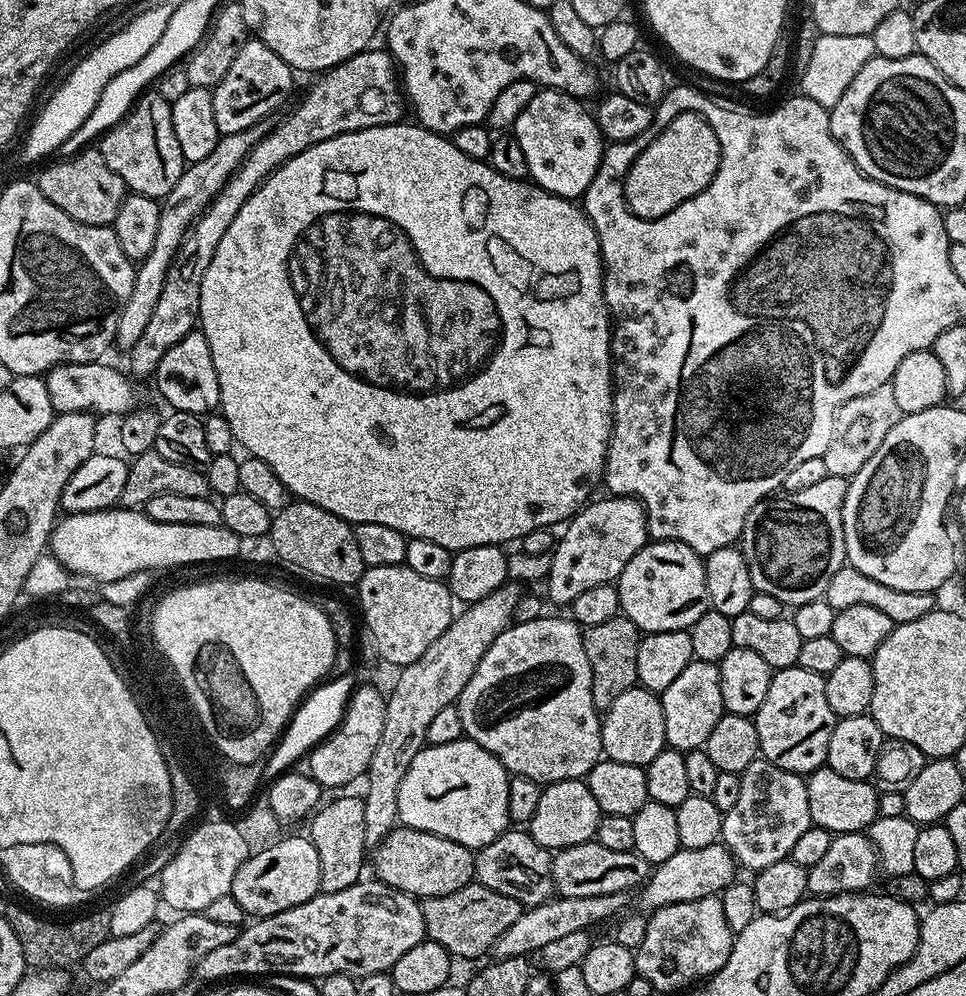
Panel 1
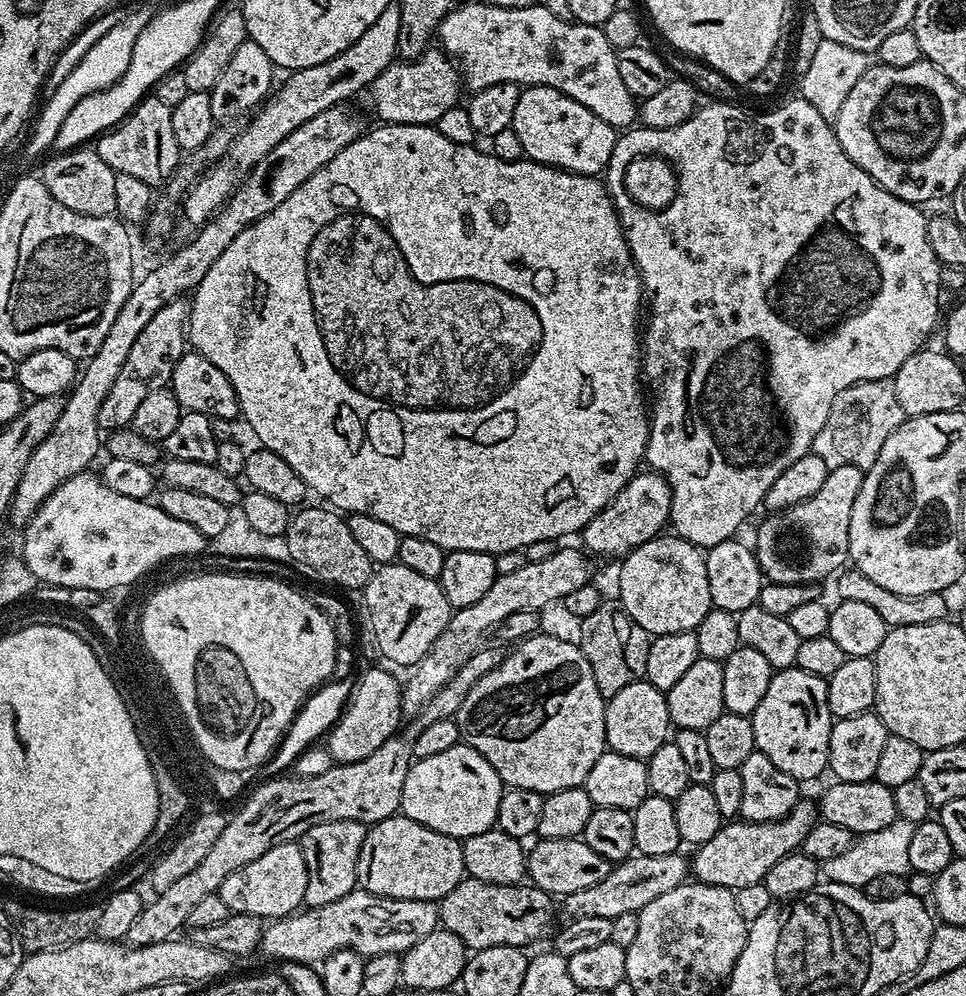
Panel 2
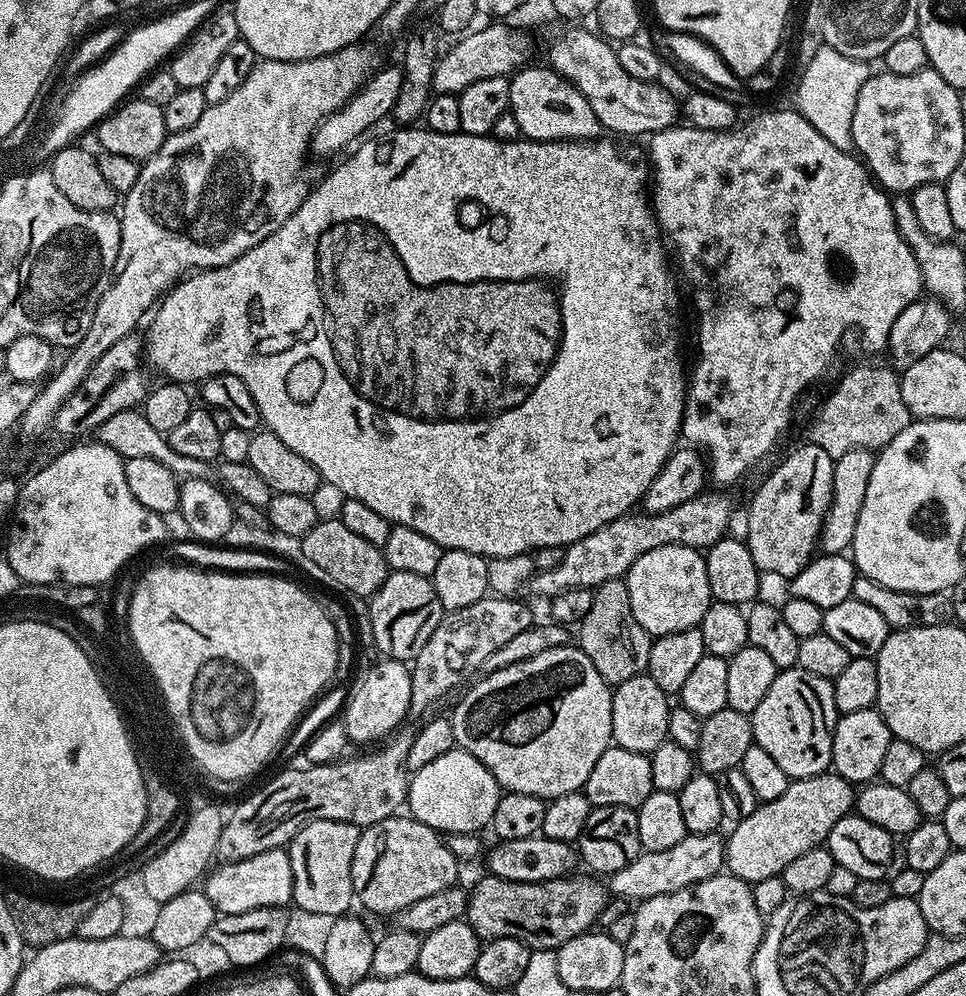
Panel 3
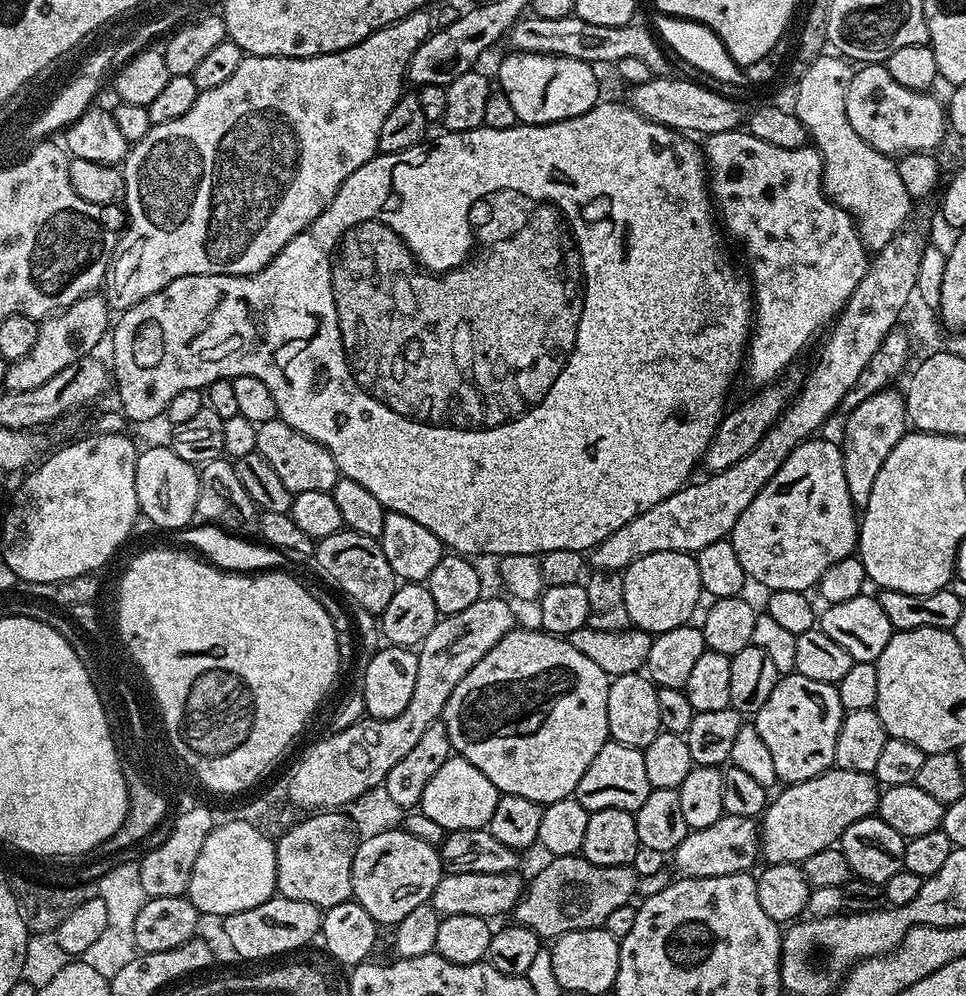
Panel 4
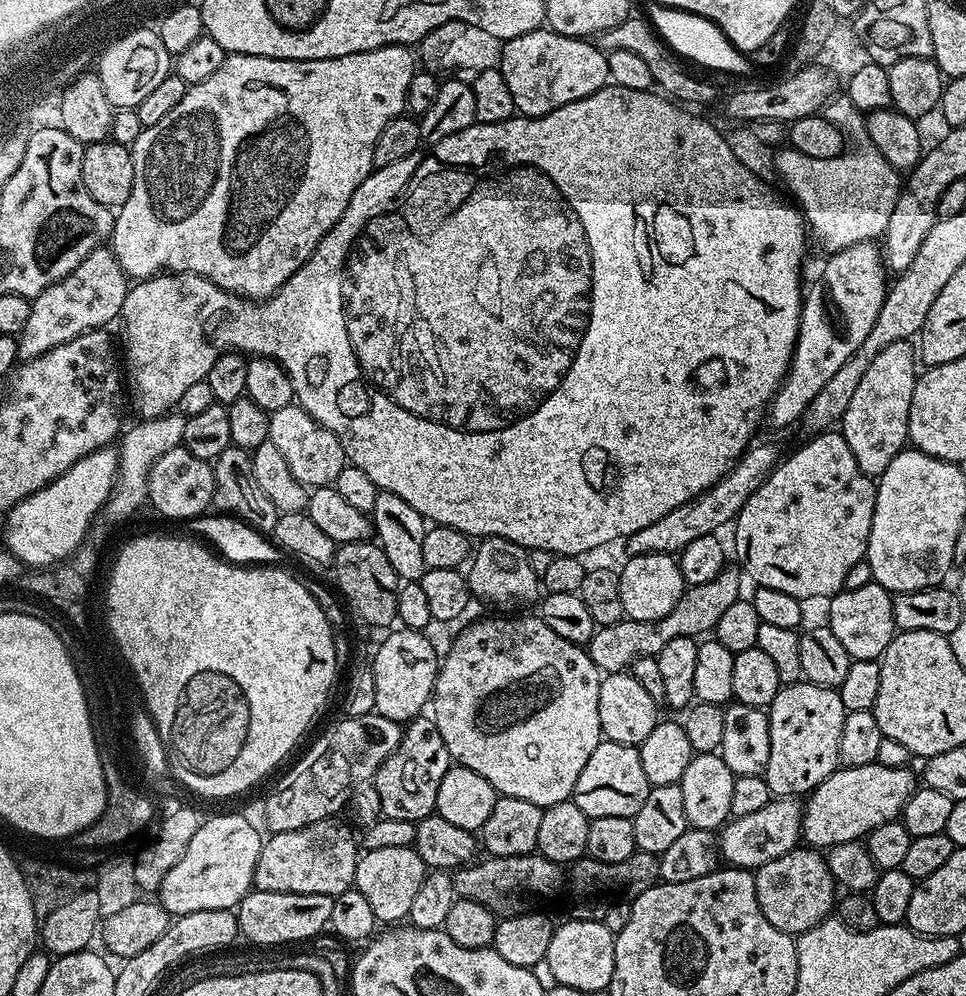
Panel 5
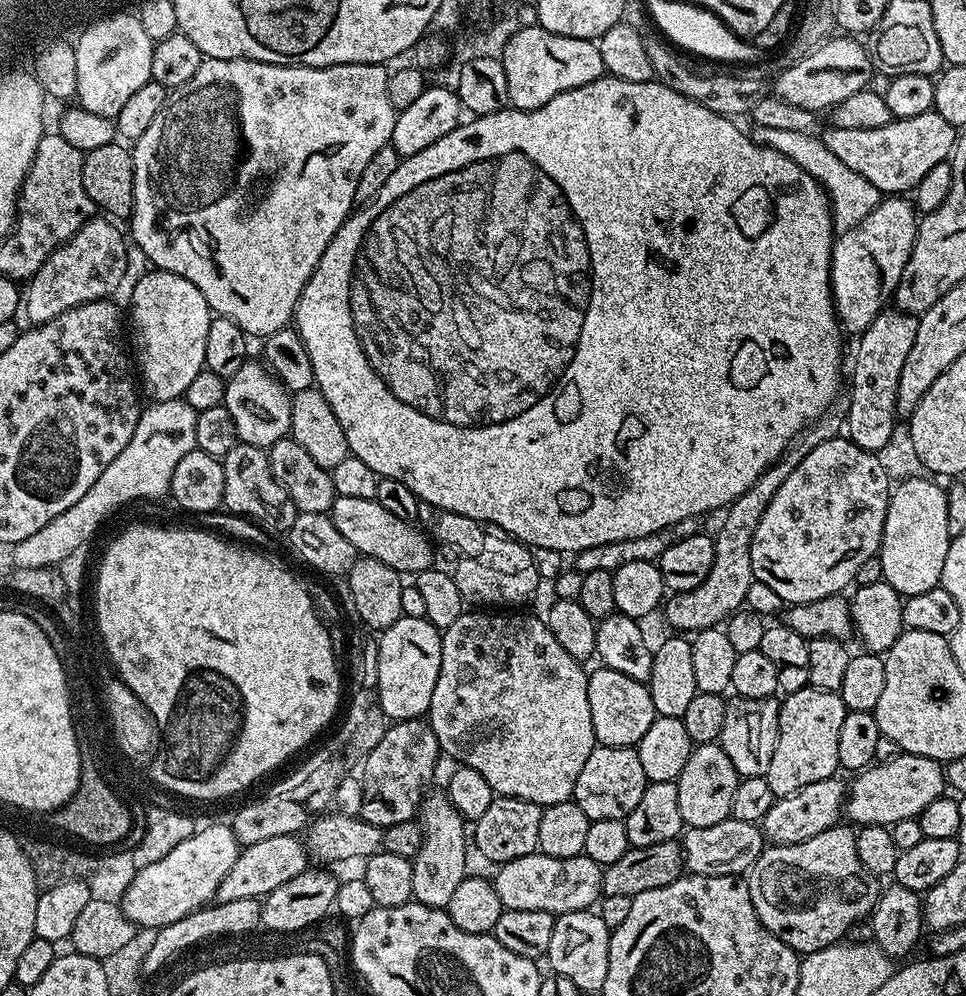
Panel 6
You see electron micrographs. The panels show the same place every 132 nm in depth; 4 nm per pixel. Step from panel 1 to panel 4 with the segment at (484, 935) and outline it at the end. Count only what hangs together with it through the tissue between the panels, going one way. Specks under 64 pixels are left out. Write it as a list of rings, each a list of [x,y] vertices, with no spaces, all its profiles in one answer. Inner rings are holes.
[[[583,854],[575,856],[553,856],[547,861],[549,864],[533,878],[527,881],[522,895],[516,901],[514,909],[515,923],[523,928],[534,930],[541,938],[555,938],[565,936],[574,930],[586,930],[587,928],[603,928],[606,918],[618,906],[632,904],[636,896],[636,883],[638,872],[635,867],[623,864],[622,866],[598,866],[590,862]]]

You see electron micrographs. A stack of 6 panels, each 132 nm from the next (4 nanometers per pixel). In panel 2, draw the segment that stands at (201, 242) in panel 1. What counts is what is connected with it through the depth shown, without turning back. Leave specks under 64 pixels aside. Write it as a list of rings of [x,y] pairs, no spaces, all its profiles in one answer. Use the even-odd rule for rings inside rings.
[[[429,47],[417,60],[397,59],[376,78],[366,89],[368,104],[377,116],[377,121],[386,124],[427,124],[435,125],[446,110],[461,103],[462,77],[459,68],[447,52],[439,47]],[[181,298],[162,306],[150,323],[138,334],[134,346],[130,346],[130,355],[122,365],[118,378],[114,378],[114,386],[110,386],[110,394],[106,394],[106,402],[102,402],[102,410],[98,410],[98,422],[101,429],[115,430],[131,425],[138,406],[154,390],[162,390],[172,383],[174,366],[178,366],[178,358],[182,358],[188,344],[188,310],[190,304]]]

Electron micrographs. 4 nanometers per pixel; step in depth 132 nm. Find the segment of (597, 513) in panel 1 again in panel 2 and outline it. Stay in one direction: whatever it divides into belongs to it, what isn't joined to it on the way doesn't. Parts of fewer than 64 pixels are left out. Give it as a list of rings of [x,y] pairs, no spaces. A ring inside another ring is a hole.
[[[651,470],[637,471],[636,475],[630,478],[630,482],[626,482],[626,486],[618,490],[616,497],[584,527],[583,547],[593,557],[594,555],[617,556],[617,558],[627,556],[631,549],[650,542],[665,531],[669,523],[671,501],[672,491],[660,473]]]

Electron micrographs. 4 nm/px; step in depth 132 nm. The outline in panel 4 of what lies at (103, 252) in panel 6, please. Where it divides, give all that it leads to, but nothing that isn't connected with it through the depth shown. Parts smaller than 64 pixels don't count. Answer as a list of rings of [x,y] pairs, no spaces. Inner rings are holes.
[[[103,295],[84,296],[70,307],[62,309],[56,315],[39,321],[38,342],[34,342],[30,354],[26,358],[18,358],[8,365],[6,382],[3,387],[10,392],[34,390],[34,386],[42,386],[42,382],[50,382],[54,374],[66,370],[66,366],[74,366],[82,358],[93,355],[100,343],[105,343],[110,332],[110,309]]]

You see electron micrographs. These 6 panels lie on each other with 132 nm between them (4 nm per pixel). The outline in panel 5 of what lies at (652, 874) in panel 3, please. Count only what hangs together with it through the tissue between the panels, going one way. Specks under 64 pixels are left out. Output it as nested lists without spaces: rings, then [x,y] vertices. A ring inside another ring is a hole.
[[[773,798],[754,814],[732,816],[718,832],[719,855],[725,865],[755,870],[782,854],[792,852],[801,843],[800,817],[802,804],[796,798]]]

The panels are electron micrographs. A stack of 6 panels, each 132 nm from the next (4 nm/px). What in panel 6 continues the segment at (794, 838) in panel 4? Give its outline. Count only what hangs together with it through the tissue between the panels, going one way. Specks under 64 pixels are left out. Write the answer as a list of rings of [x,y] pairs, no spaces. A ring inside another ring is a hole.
[[[901,752],[898,758],[881,764],[873,763],[855,777],[846,792],[846,816],[857,825],[891,826],[903,819],[917,819],[930,802],[946,792],[946,768],[941,761],[918,754]]]

